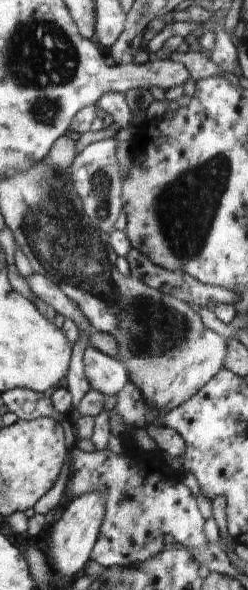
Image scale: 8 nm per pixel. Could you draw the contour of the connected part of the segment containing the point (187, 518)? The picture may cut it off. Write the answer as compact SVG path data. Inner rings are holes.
M75 447L69 453L69 460L72 463L70 475L66 484L67 493L80 496L84 493L100 490L105 495L107 513L100 527L100 535L96 546L91 554L92 562L100 566L100 569L133 566L135 563L142 563L159 555L165 546L163 535L172 535L176 544L192 550L193 548L204 548L209 541L204 534L205 518L198 508L195 496L184 483L162 483L164 477L158 469L152 469L154 465L147 465L143 456L135 454L133 457L127 455L116 455L108 448L94 453L85 453ZM162 487L162 493L156 489Z

